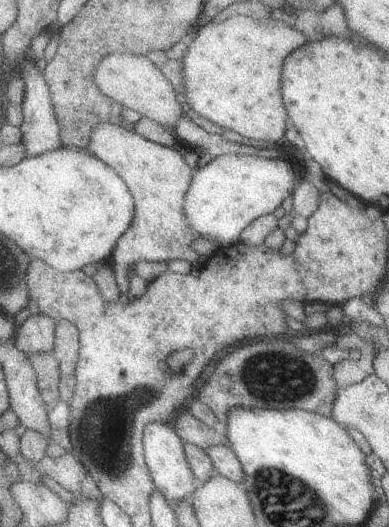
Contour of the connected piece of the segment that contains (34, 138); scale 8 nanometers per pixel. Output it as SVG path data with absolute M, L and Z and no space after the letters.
M27 58L21 66L19 66L19 74L25 78L27 82L27 98L23 102L25 108L25 122L21 126L23 130L23 144L27 148L27 158L37 158L43 156L47 152L55 152L63 148L63 128L61 128L61 120L53 102L53 92L49 86L49 80L45 78L43 72L39 72L39 68L35 66L35 60Z

